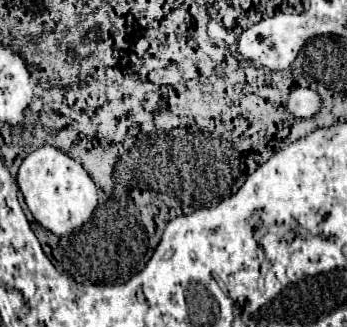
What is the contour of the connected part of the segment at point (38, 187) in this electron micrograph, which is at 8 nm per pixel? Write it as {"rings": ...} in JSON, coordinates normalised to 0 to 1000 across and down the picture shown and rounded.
{"rings":[[[147,443],[84,468],[55,517],[49,547],[101,676],[159,719],[199,719],[210,700],[236,694],[282,627],[282,572],[233,498],[210,492],[199,474]]]}

